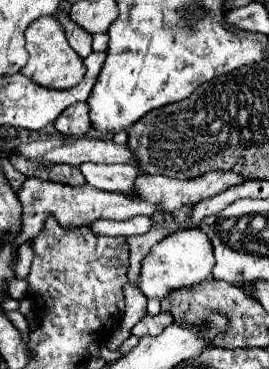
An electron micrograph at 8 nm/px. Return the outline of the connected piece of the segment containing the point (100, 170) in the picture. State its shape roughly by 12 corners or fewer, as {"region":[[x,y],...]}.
{"region":[[82,163],[88,185],[136,197],[134,165]]}

